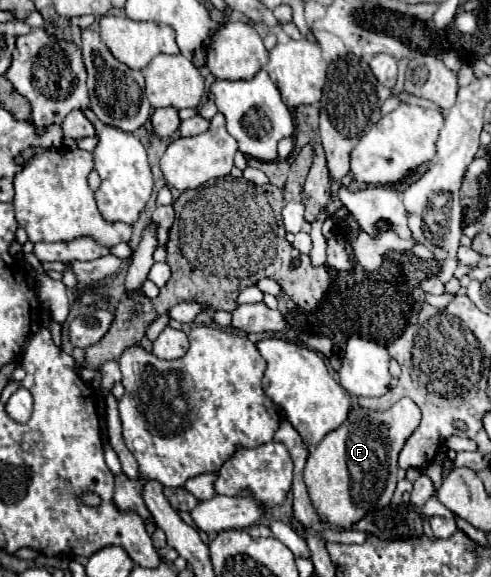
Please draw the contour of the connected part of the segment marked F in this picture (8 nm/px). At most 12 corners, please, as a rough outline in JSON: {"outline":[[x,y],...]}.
{"outline":[[411,398],[353,404],[309,454],[317,514],[347,528],[391,502],[421,422]]}

